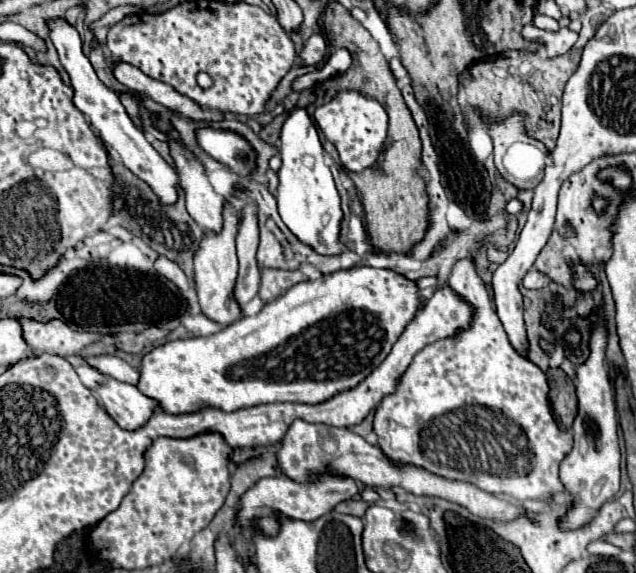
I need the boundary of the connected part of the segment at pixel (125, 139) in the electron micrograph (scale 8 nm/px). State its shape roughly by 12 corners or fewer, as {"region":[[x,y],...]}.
{"region":[[47,20],[75,106],[163,206],[179,198],[173,166],[97,78],[77,28]]}

